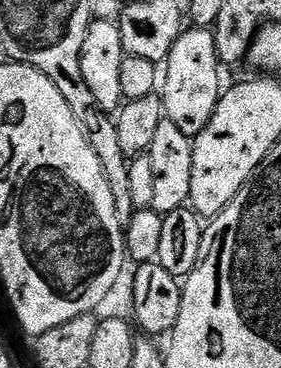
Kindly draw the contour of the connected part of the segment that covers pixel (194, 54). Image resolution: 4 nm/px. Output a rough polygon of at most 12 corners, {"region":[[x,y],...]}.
{"region":[[187,27],[164,61],[167,121],[190,139],[222,93],[216,35]]}

